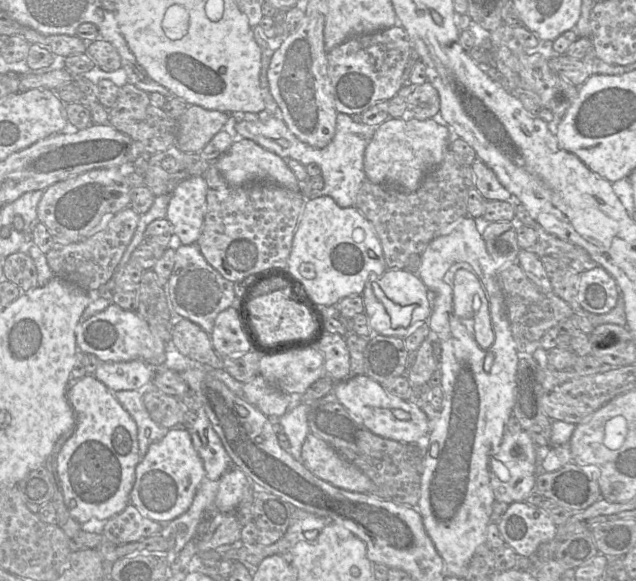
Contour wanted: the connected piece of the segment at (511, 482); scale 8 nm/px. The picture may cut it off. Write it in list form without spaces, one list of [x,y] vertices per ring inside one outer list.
[[[505,431],[501,445],[494,458],[503,463],[510,473],[510,479],[502,481],[497,475],[490,471],[490,483],[497,502],[511,504],[513,502],[525,502],[528,496],[534,492],[536,481],[536,445],[527,432]]]

